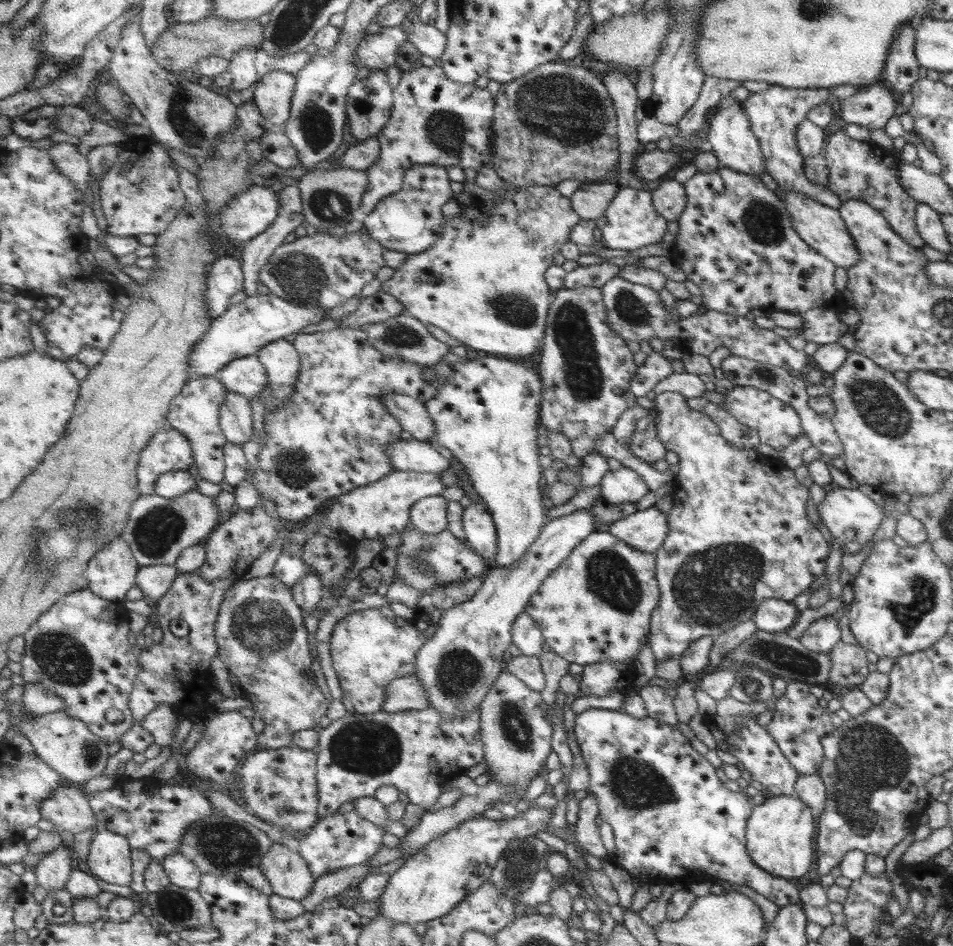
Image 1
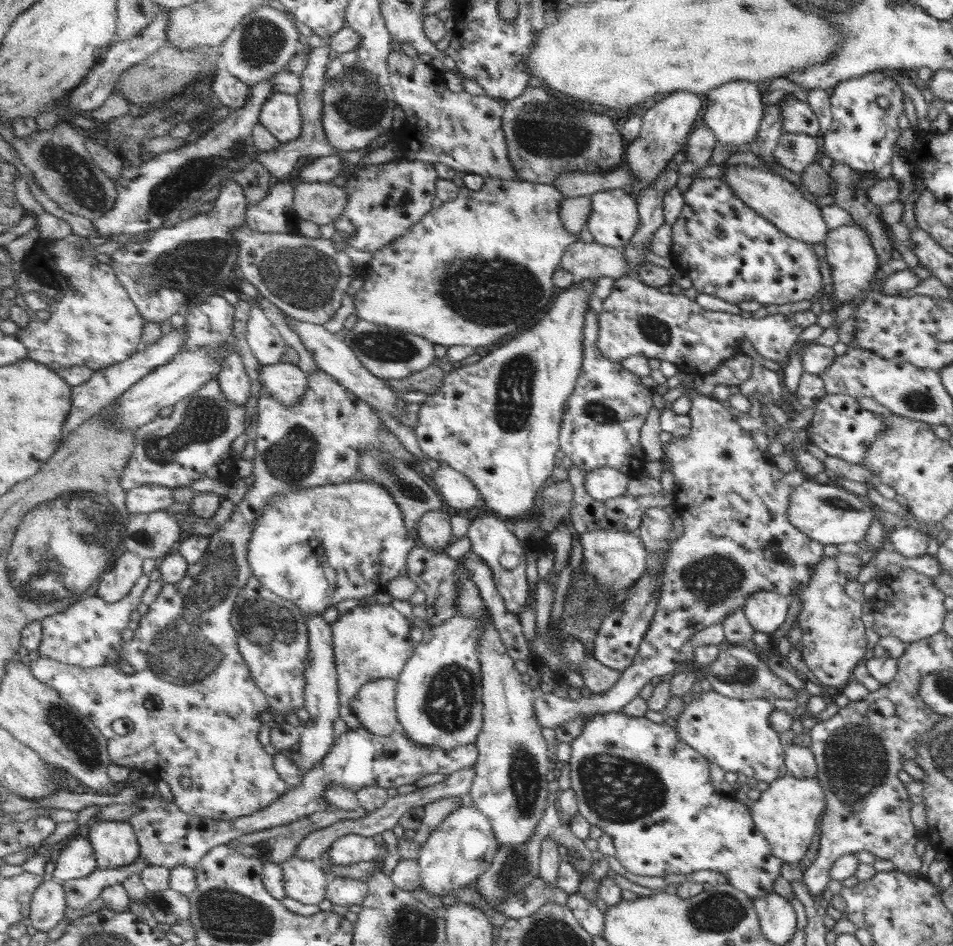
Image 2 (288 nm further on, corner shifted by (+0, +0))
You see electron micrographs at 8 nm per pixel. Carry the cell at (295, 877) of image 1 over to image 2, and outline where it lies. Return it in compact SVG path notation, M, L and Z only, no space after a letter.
M303 856L289 858L281 864L283 880L287 888L287 898L299 900L303 904L321 904L327 898L329 876L319 860L305 860Z

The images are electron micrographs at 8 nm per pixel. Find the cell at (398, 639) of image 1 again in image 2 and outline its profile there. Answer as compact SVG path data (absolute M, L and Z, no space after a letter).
M365 604L357 606L353 612L343 614L333 624L335 636L335 672L339 680L339 698L341 698L341 712L347 730L357 730L363 726L359 718L359 710L355 708L355 700L365 684L375 680L399 680L407 662L417 650L417 642L411 640L409 616L395 610L391 604Z

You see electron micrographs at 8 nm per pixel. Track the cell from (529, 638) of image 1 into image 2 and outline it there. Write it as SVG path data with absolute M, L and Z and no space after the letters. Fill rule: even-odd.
M479 516L475 518L471 524L469 524L469 530L467 530L467 536L471 540L471 546L473 546L473 552L477 552L487 564L489 568L493 570L493 576L495 576L495 584L497 584L497 590L499 594L503 596L505 604L507 604L507 610L521 620L523 612L529 608L529 578L527 578L527 562L525 562L525 548L521 546L519 538L515 536L515 532L511 530L511 526L507 524L507 520L499 518L499 516ZM505 554L515 554L517 556L517 566L515 568L505 568L501 558Z

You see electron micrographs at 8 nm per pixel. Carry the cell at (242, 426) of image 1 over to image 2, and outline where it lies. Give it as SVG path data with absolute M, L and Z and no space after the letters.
M237 350L229 354L229 358L225 360L225 366L223 366L223 372L221 372L221 376L217 380L219 380L225 396L231 402L245 408L245 404L251 398L251 382L249 382L245 364L243 364Z

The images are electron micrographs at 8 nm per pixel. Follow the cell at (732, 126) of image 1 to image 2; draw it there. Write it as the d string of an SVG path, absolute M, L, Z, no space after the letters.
M729 82L713 88L705 94L705 112L703 112L703 124L713 134L713 138L725 146L731 146L733 152L739 152L741 146L749 146L759 132L763 104L757 92L757 84L749 82Z

